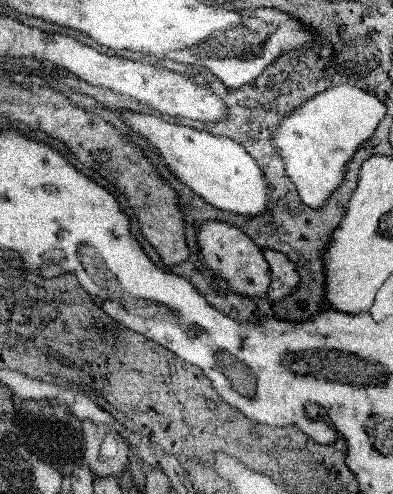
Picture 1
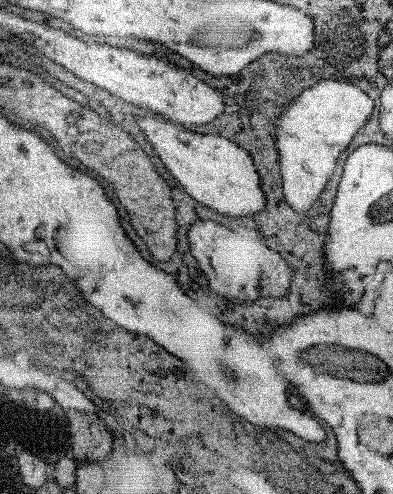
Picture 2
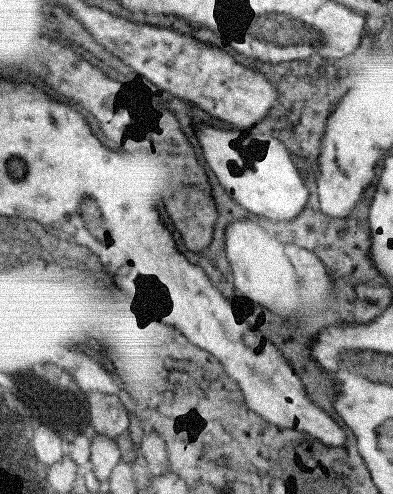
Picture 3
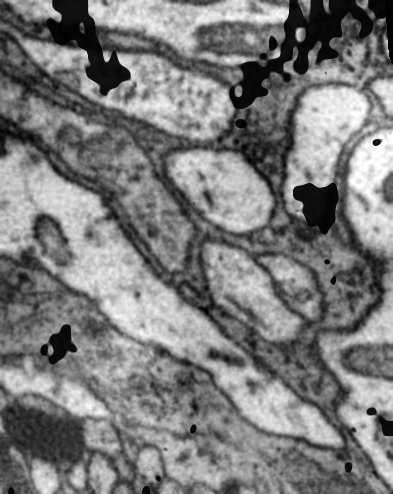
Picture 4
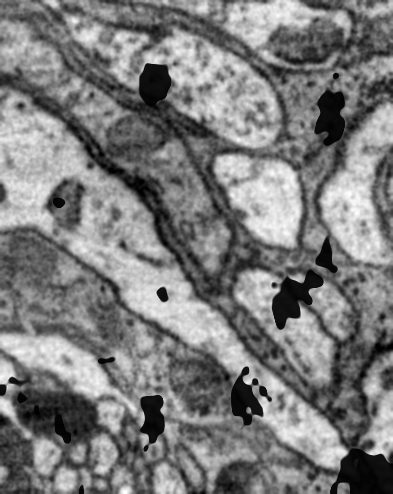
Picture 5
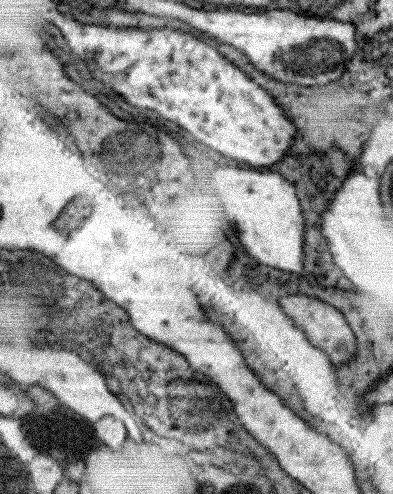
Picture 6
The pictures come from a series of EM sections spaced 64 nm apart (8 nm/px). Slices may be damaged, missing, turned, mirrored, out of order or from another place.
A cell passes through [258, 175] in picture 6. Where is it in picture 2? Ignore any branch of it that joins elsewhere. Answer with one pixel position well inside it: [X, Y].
[218, 174]

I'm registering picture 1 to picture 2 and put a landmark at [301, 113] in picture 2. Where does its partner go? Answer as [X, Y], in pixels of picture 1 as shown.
[318, 120]

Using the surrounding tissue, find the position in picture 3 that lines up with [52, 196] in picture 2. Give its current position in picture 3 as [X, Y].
[85, 179]

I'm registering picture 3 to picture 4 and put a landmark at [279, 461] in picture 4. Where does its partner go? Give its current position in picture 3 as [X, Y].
[282, 456]

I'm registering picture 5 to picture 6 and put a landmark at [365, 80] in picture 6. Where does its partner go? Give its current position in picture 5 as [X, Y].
[372, 65]

